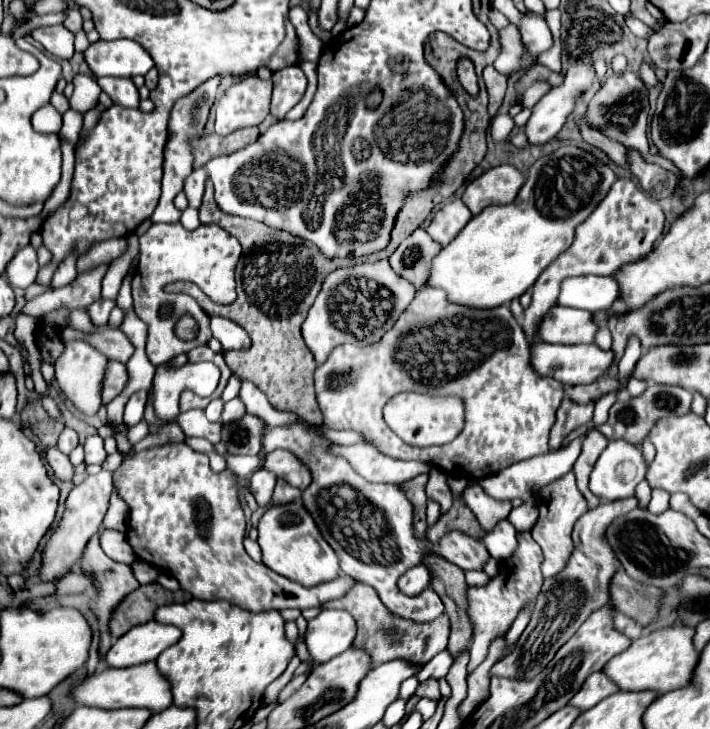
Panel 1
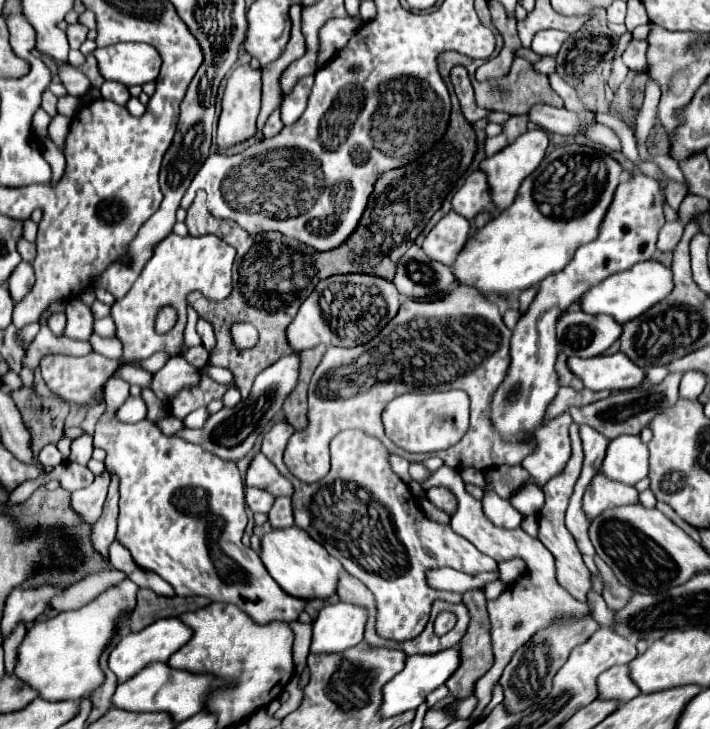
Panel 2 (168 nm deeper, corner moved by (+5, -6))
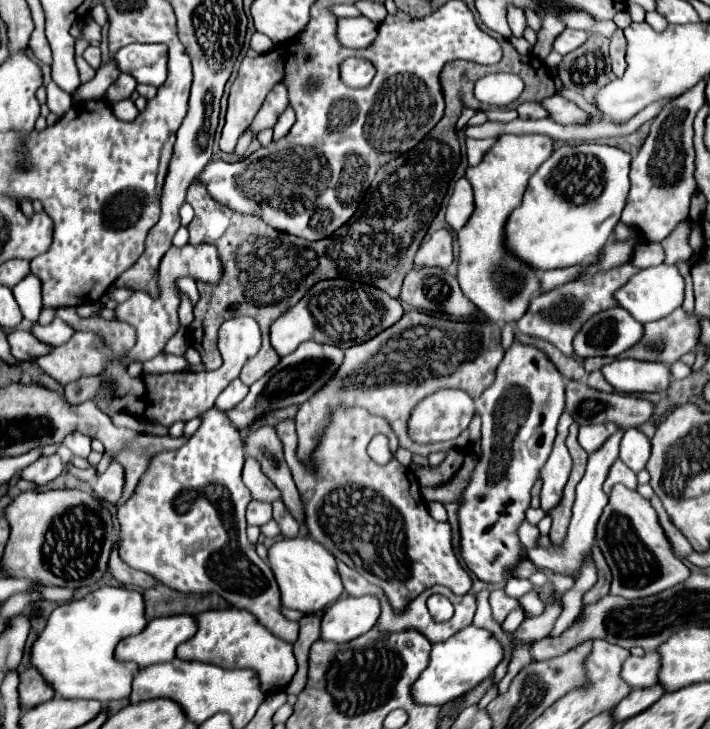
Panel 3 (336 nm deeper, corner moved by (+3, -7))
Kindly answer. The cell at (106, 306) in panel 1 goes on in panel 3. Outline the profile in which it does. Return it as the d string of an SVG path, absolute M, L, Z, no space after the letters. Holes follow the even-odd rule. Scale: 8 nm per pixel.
M56 318L48 326L34 324L32 332L34 332L34 336L38 336L38 340L44 340L46 344L52 344L52 346L62 346L76 334L76 330L70 324L66 324L64 320L60 320L60 318Z

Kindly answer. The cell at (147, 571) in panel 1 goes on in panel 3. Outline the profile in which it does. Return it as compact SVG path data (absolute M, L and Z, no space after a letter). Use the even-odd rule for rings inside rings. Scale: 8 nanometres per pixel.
M122 586L98 588L80 600L60 604L50 614L46 628L32 644L30 664L44 676L46 684L60 698L94 698L100 702L128 698L138 666L114 660L114 648L122 638L138 634L146 624L144 600L138 590Z

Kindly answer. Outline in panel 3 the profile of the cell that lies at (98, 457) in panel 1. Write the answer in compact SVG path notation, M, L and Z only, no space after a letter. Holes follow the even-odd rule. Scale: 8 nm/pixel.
M76 434L76 436L68 436L62 444L64 444L66 448L70 448L70 452L72 452L74 456L88 458L88 454L92 452L90 442L92 442L92 440L90 440L88 436L80 436L80 434Z

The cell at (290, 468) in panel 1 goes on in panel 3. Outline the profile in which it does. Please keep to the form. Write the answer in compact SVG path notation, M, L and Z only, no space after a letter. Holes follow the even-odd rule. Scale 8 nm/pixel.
M250 456L244 462L242 480L244 480L246 488L250 490L252 498L256 498L256 500L274 502L274 500L280 500L280 496L282 496L280 490L272 484L272 480L268 480L268 476L260 470L260 464Z

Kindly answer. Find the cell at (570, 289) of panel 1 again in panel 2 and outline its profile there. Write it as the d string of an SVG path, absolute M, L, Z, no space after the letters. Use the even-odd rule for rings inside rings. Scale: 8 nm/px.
M648 259L646 263L636 263L636 267L632 267L630 271L616 273L606 281L602 281L600 285L586 291L582 295L582 311L590 315L606 313L618 319L618 323L626 323L636 315L642 315L642 311L648 311L650 307L654 307L654 303L660 303L666 295L670 295L670 289L674 289L670 267L662 265L660 261Z

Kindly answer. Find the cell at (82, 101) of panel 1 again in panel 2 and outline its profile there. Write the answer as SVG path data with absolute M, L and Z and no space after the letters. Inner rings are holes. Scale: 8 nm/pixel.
M54 61L58 65L58 77L62 81L62 85L68 89L68 93L72 97L82 97L90 85L88 77L80 71L80 69L74 69L72 65L68 63L62 63L62 61Z

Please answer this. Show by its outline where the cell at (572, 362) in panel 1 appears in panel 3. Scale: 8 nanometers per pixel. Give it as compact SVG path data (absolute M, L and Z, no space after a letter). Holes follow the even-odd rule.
M624 358L602 366L600 372L616 392L664 392L670 384L668 364Z

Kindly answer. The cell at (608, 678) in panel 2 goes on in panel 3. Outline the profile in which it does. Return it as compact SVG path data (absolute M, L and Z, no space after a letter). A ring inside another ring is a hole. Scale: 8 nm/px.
M650 652L642 658L630 656L624 662L620 676L632 688L650 688L652 684L658 682L658 678L656 678L658 666L660 666L660 656L656 652Z

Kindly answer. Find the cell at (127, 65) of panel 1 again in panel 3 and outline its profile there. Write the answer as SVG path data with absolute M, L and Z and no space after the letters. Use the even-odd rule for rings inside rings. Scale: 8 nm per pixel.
M128 44L114 52L112 60L138 84L160 86L166 80L168 48L164 44Z

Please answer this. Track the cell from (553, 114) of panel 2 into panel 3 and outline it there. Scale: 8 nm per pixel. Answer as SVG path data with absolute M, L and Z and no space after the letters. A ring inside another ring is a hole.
M524 102L524 104L520 104L518 106L518 114L520 114L520 118L534 118L534 120L538 120L538 118L548 118L548 112L544 110L544 106L542 104L538 104L538 102Z

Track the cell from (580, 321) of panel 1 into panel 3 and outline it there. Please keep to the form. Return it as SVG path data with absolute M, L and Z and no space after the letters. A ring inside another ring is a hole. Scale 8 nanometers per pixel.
M608 308L588 318L574 336L574 354L578 358L590 356L618 356L642 336L642 324L636 322L622 308Z

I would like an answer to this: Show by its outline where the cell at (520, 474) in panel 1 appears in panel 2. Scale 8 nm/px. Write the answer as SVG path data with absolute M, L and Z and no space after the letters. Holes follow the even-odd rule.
M530 481L528 485L524 485L522 489L518 489L514 493L514 497L510 499L512 507L518 509L524 517L528 515L536 515L540 509L542 509L542 503L544 503L544 493L536 487L534 481Z

